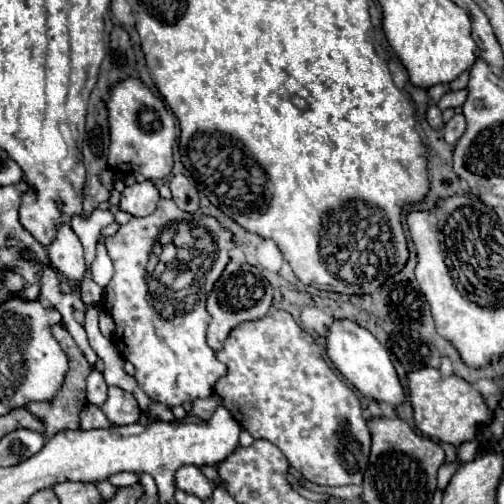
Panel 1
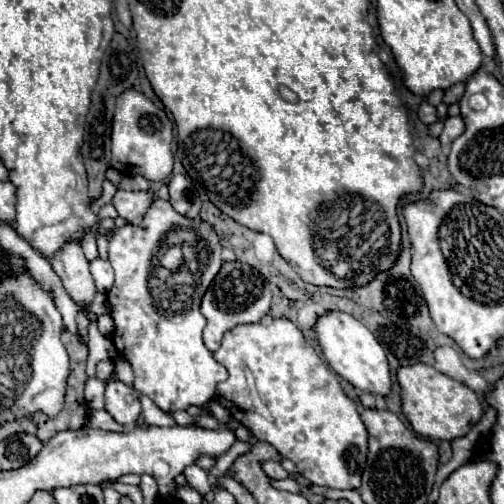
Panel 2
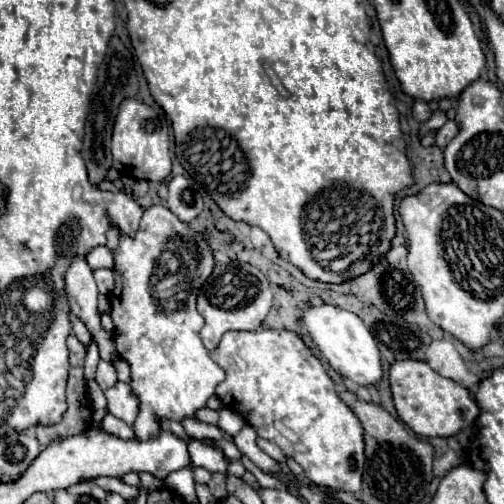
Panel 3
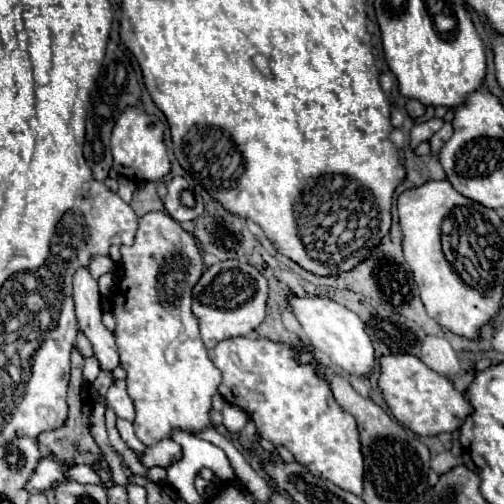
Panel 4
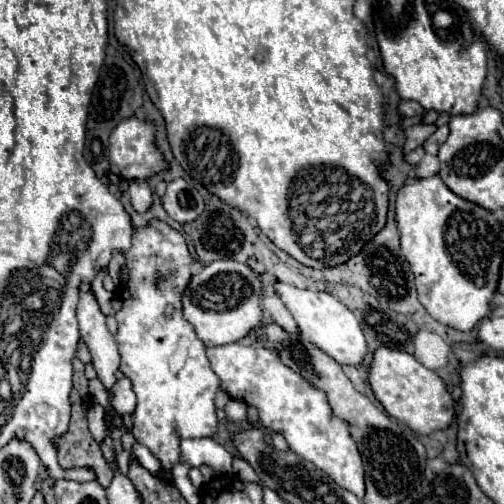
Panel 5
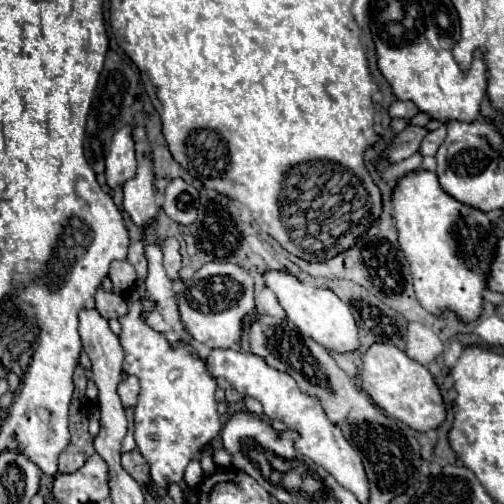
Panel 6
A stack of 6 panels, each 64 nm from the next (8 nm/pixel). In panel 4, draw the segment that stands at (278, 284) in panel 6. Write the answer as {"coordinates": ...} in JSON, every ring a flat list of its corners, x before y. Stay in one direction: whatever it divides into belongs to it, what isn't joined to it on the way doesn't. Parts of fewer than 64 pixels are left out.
{"coordinates":[[288,296,288,306,292,308,294,316,298,318,306,338,316,350,324,352,328,360,338,366,346,374,368,376,374,366,374,348,364,332,364,322,346,306,326,298,326,296]]}

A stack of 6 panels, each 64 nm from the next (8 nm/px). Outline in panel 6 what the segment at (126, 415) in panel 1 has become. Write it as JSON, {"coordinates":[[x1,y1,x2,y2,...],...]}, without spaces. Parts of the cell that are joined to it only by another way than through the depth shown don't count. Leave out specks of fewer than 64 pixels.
{"coordinates":[[128,376,126,380,122,380,122,382,120,382,118,396,120,396,120,400,122,400,124,408,126,408,126,406,134,406,134,404,136,404,136,396,138,396,138,392,140,392,140,382,138,382,138,378,136,378,136,376]]}

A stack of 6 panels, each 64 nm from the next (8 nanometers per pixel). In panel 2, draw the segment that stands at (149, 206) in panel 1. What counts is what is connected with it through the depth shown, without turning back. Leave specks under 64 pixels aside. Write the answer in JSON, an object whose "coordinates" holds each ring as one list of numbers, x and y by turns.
{"coordinates":[[118,190,116,196,112,198,112,206,116,208,118,216,122,216,128,224,138,224,152,204,152,198,148,192,126,192]]}

